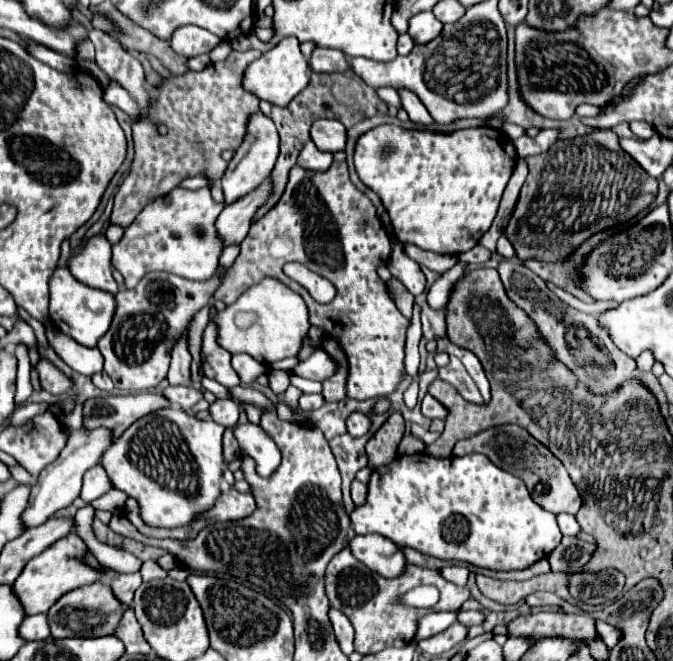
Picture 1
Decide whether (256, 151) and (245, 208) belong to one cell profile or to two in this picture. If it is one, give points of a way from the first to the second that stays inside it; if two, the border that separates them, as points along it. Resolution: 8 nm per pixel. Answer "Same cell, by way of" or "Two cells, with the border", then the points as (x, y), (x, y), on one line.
Two cells, with the border (224, 205), (240, 200), (267, 180)

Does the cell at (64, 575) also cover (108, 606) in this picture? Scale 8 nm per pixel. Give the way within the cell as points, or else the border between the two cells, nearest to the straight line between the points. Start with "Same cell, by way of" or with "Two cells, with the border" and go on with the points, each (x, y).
Two cells, with the border (47, 612), (67, 592), (87, 584), (97, 583), (103, 579)

